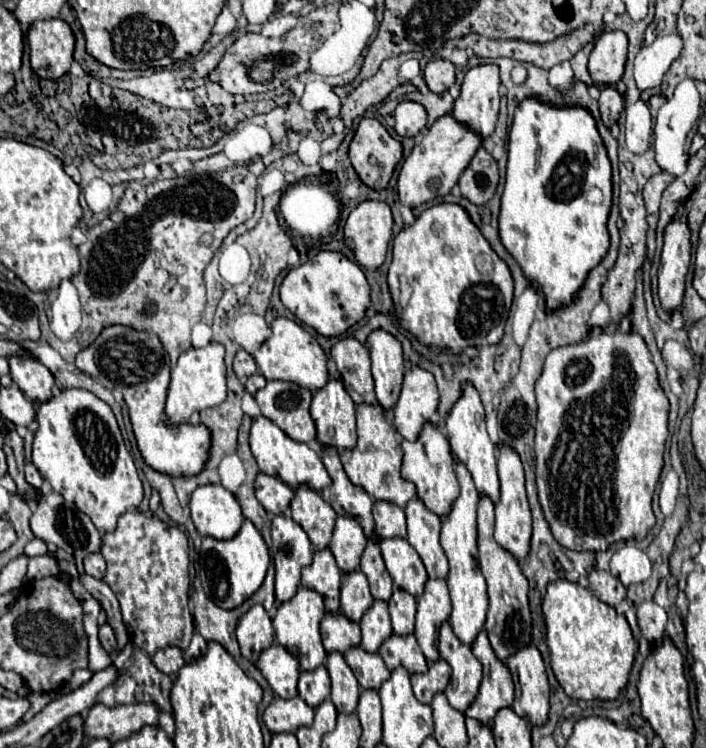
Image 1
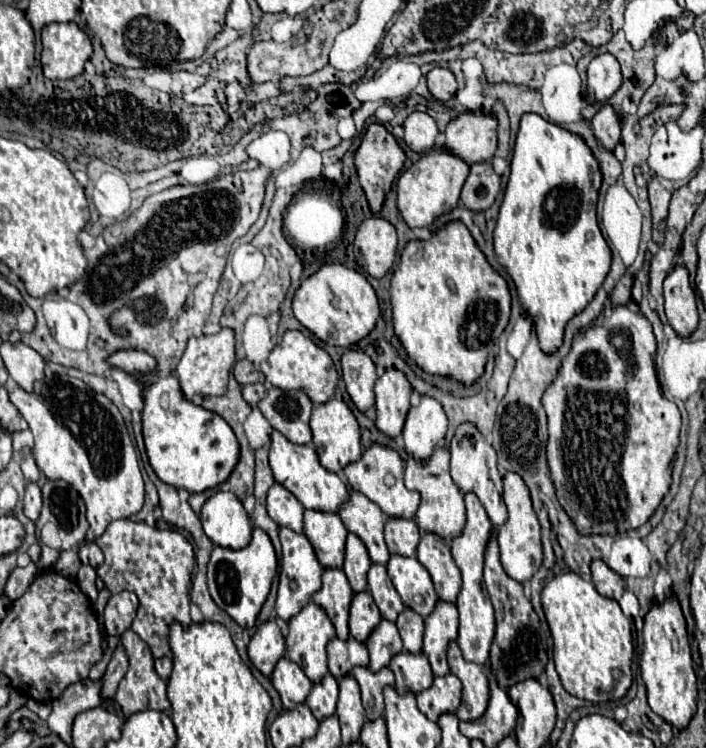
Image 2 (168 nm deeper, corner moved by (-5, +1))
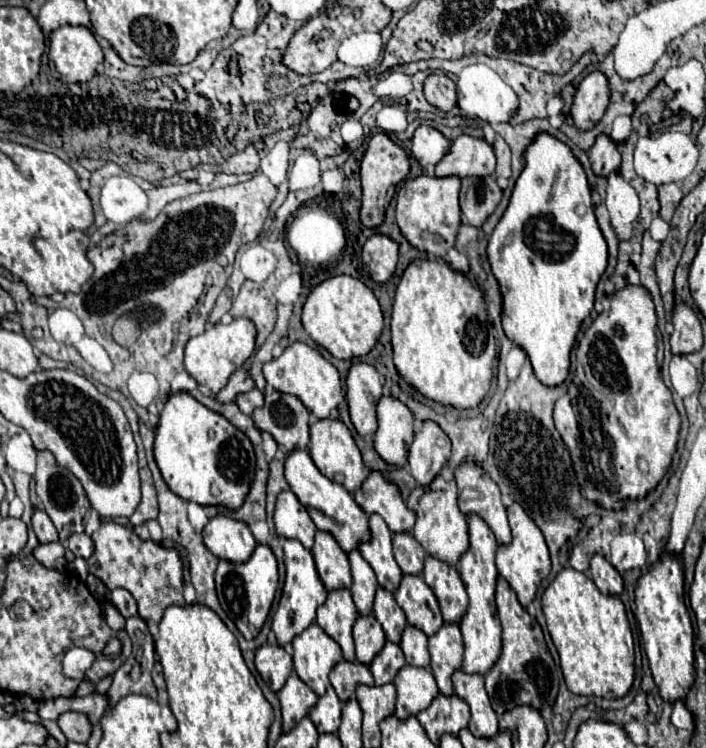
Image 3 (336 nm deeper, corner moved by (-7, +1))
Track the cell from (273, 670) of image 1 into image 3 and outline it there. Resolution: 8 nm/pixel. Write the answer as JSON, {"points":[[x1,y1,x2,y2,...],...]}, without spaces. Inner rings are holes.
{"points":[[292,673,286,679,286,685,278,691,278,699,280,699,280,705,282,705,284,731,288,731,304,715,308,715,312,703,316,703,316,699,318,699,318,695,296,673]]}

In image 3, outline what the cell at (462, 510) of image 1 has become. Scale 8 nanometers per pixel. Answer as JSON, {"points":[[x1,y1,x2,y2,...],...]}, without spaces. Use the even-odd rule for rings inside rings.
{"points":[[476,513,468,515,468,525,470,525,470,547,468,551,460,557,458,561,458,573,466,585,468,591,468,609,460,619,460,629,464,635,464,661,462,661,462,669,468,673,480,673,486,675,492,667,492,663,496,663,498,655,500,655,500,621,498,621,498,611,496,611,496,603,494,603,494,581,496,581,496,537,490,531,490,527,486,525,486,521,482,517,478,517]]}

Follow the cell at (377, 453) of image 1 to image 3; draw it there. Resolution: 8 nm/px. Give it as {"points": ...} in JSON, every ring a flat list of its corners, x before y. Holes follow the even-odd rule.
{"points":[[372,471,360,489,354,491,356,503,366,513,378,513,396,531,410,531,416,521,416,513,406,507,396,483,386,479,380,471]]}

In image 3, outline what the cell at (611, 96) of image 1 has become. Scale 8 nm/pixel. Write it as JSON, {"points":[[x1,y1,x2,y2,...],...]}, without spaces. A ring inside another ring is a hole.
{"points":[[600,133,590,149,590,161,596,175,608,175,620,169,620,151,618,145,610,139,610,135]]}

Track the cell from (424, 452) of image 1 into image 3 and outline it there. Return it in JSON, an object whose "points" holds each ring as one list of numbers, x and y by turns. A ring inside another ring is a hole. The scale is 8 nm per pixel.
{"points":[[416,485,410,491,408,507,416,511,414,539,426,549,428,555,436,555,436,559,444,559,446,563,456,565,460,555,468,549,468,519,458,507,458,489,450,485,444,491,432,491,428,487]]}

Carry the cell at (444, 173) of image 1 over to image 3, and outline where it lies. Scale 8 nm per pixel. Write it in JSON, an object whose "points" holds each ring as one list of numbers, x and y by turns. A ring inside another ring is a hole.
{"points":[[418,175,416,179,406,181,398,191,396,205,396,221,402,235,418,249,432,253,436,257,444,257,450,247,454,247,454,239,461,225,461,209,458,205,458,193,461,188,460,177,436,177,436,175]]}

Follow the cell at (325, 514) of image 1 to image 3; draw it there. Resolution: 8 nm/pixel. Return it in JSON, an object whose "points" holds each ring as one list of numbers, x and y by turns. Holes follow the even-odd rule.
{"points":[[326,531,316,533,312,555,316,561,318,575,328,591,336,587,350,587,352,575,348,555,342,551,338,541,330,533]]}

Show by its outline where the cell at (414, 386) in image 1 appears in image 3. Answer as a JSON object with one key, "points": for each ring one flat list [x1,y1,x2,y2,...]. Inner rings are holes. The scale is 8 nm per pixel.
{"points":[[424,421,408,451,408,467,416,483,430,485,450,457,450,439,436,421]]}

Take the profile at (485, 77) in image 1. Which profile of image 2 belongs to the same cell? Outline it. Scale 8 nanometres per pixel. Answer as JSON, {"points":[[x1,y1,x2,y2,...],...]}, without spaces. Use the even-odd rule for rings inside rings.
{"points":[[464,113,446,127,444,149,466,165,490,161,496,153,496,127,488,113]]}

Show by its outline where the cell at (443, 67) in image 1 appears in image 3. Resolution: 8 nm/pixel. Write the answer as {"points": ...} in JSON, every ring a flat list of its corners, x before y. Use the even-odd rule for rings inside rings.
{"points":[[432,73,424,81,424,95,440,111,450,111,456,105,456,85,444,73]]}

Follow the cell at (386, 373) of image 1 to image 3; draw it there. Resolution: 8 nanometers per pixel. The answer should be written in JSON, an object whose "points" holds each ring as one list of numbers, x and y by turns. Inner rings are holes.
{"points":[[382,395,376,405,378,431,374,435,374,447,380,457,392,465,404,465,408,447,414,437,414,415,396,397]]}

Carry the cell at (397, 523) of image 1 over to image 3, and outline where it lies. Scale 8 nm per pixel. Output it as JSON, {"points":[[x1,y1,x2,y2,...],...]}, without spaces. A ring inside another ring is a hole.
{"points":[[394,533,392,547,394,547,396,563,400,565,402,573,406,573,406,575,420,575,422,573,426,551,410,533]]}

